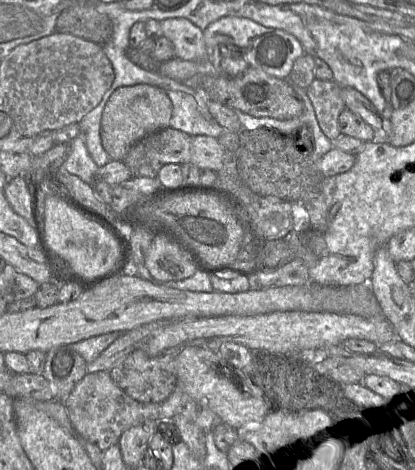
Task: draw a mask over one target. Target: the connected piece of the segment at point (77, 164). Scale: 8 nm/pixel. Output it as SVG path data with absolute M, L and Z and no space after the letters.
M78 136L68 144L69 153L62 168L92 186L93 182L95 182L96 171L99 167L88 153L84 140Z

